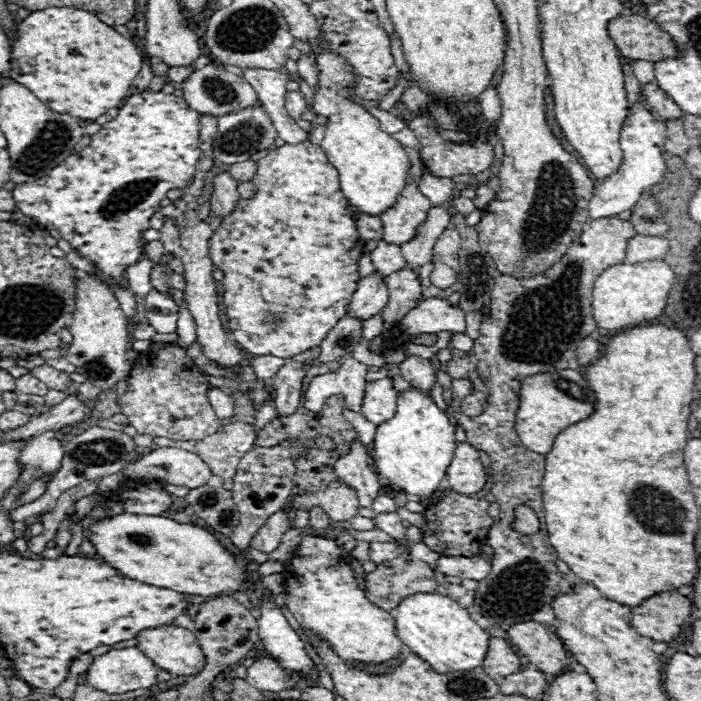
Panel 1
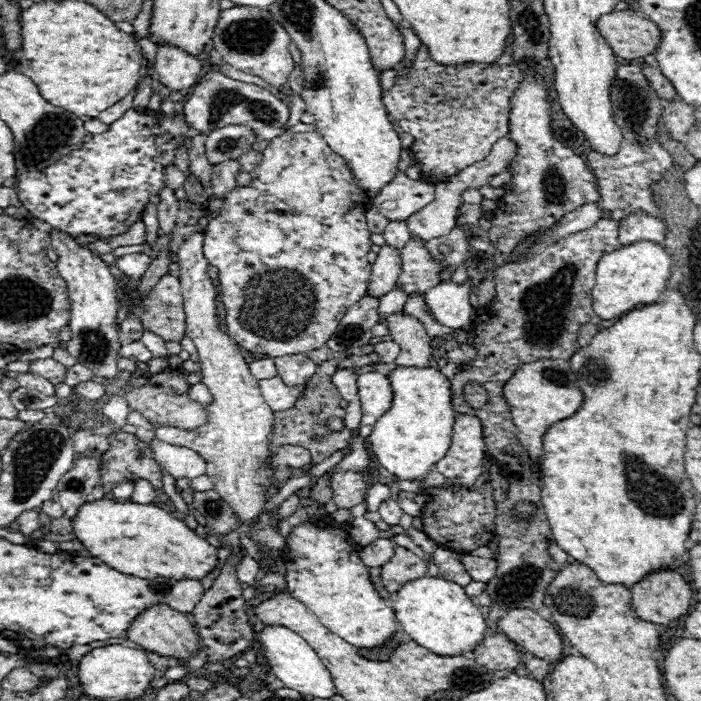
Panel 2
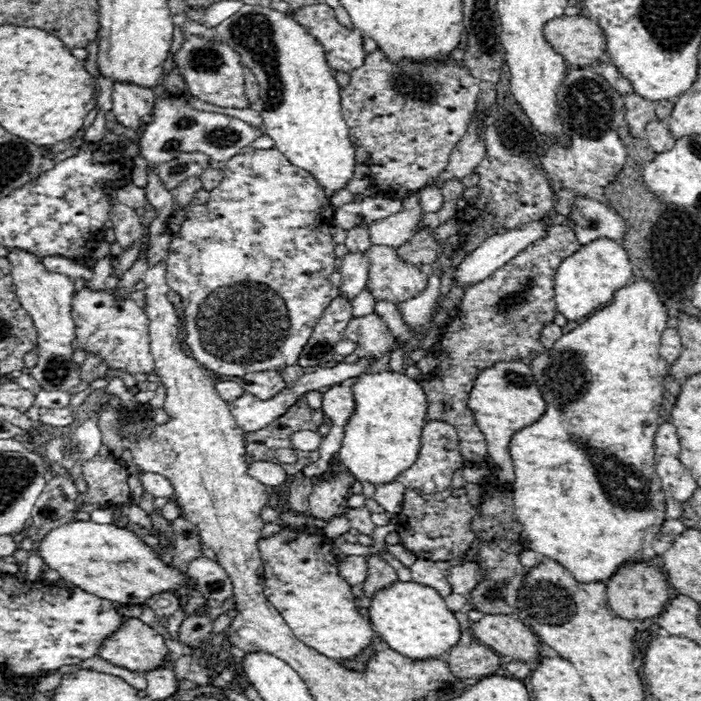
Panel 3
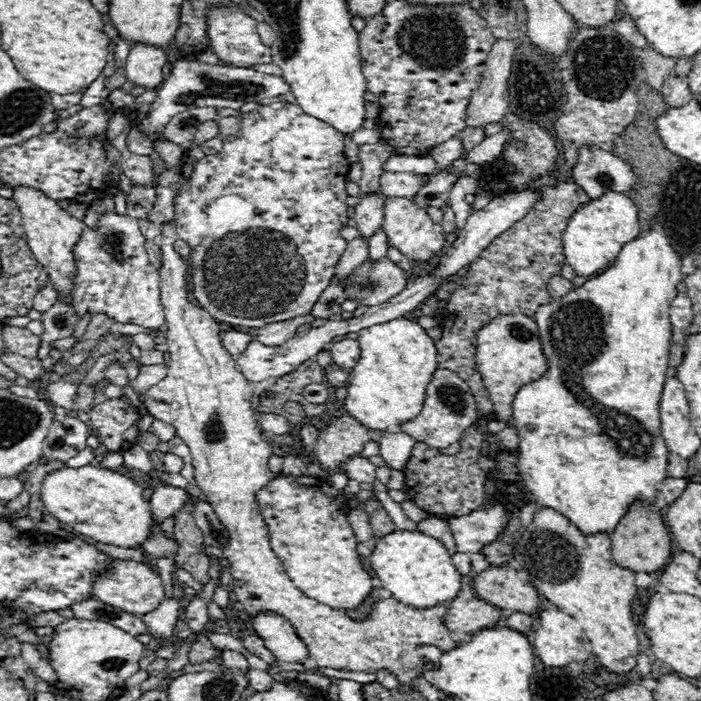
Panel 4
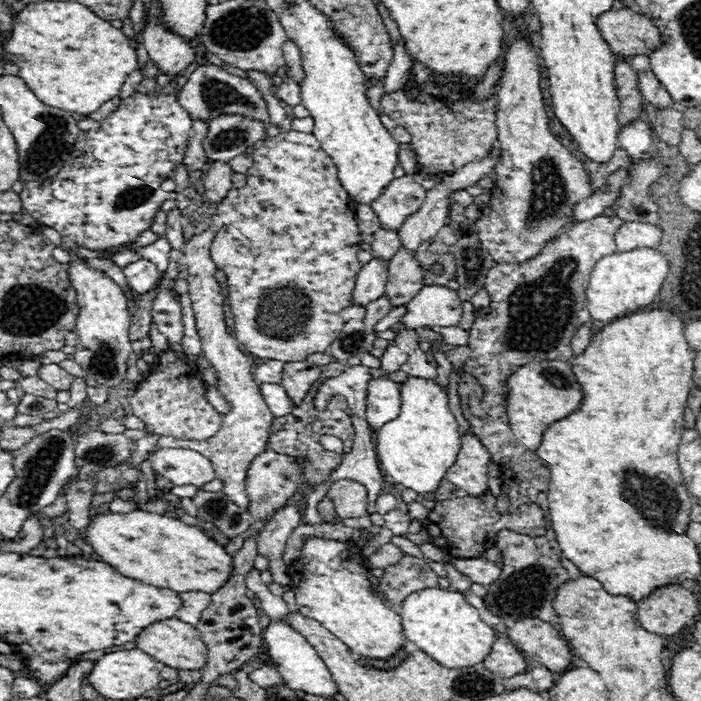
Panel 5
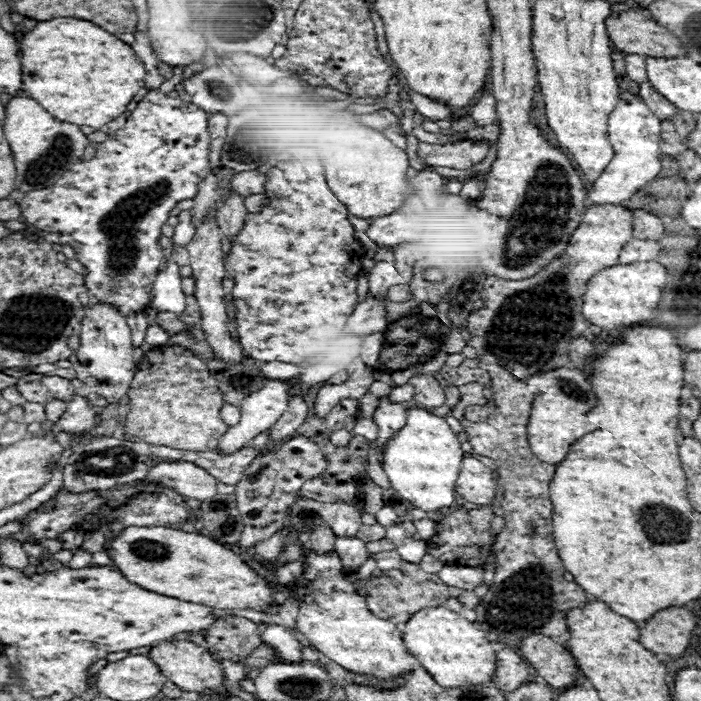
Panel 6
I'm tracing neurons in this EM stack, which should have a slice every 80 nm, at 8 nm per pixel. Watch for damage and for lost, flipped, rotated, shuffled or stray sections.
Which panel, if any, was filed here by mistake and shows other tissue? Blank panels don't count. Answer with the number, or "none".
none

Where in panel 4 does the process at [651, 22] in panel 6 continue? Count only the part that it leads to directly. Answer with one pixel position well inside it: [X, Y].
[593, 2]

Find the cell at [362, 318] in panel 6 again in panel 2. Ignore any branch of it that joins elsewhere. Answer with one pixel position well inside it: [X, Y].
[385, 273]

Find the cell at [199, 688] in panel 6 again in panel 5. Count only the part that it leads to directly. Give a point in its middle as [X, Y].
[172, 642]

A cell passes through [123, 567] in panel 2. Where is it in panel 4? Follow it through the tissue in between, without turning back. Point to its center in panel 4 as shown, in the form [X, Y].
[109, 508]

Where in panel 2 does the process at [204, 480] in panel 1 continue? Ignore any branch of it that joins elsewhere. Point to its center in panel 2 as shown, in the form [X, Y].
[181, 462]

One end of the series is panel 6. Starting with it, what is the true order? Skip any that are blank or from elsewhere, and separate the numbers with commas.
6, 1, 5, 2, 3, 4

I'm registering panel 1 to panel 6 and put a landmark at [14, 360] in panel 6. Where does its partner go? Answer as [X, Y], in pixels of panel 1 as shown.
[7, 353]

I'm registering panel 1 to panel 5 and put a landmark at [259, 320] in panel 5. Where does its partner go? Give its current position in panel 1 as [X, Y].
[253, 317]

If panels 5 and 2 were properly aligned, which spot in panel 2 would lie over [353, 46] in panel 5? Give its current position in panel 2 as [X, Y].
[359, 49]

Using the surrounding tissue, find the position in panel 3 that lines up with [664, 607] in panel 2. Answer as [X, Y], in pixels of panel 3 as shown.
[641, 611]

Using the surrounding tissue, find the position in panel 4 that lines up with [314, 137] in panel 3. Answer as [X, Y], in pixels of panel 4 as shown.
[328, 92]

